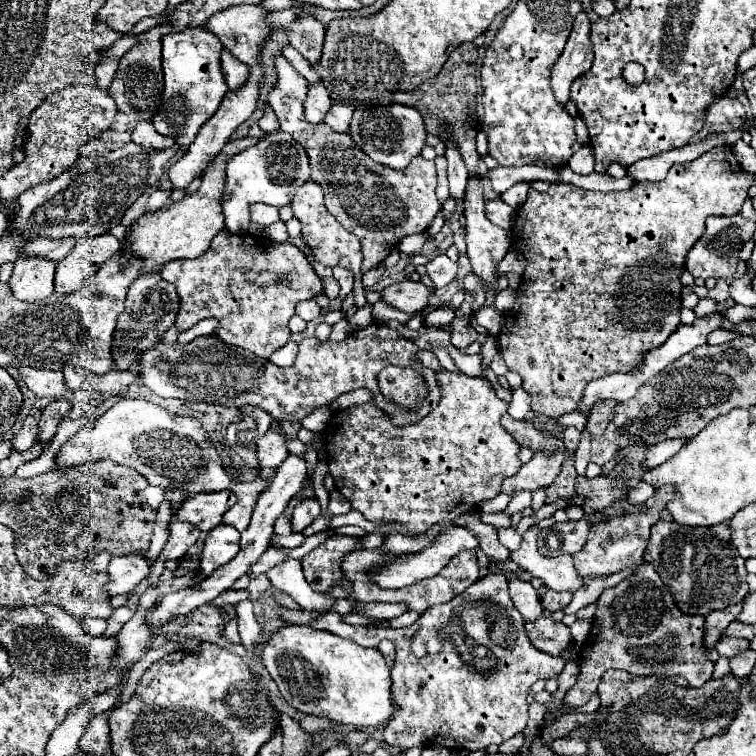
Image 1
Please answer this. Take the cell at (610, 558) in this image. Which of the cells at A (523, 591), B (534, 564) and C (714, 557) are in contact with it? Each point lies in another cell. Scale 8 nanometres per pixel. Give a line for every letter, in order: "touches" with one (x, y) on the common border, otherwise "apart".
A: apart
B: touches (575, 568)
C: touches (648, 540)

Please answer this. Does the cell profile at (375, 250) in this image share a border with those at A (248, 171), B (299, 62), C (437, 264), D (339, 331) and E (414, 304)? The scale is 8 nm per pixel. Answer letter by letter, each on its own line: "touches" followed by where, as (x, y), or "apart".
A: touches (301, 146)
B: touches (294, 68)
C: apart
D: apart
E: apart

